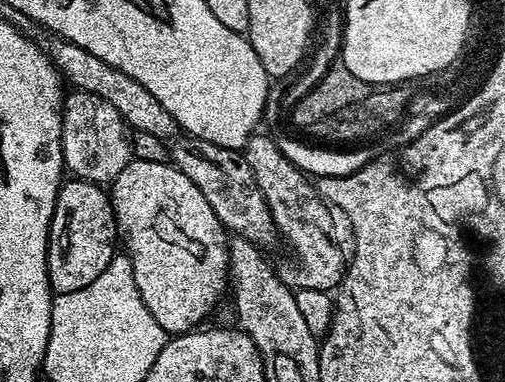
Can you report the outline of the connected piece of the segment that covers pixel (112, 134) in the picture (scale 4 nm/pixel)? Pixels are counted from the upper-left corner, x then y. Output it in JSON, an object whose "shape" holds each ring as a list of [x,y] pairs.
{"shape":[[[72,89],[63,99],[63,123],[61,124],[61,152],[63,164],[76,179],[96,184],[115,181],[121,168],[133,161],[129,127],[123,117],[101,96],[93,96],[84,90]]]}

